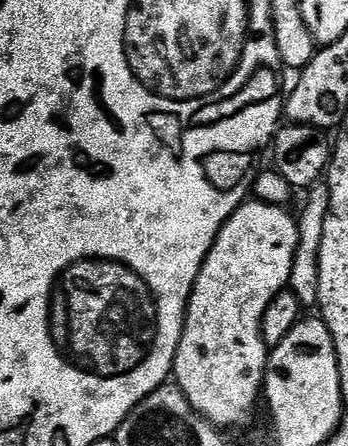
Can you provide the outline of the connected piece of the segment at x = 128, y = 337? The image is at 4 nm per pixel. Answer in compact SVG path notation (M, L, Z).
M100 253L76 257L52 277L52 285L48 285L48 341L68 369L96 377L96 381L132 377L152 357L156 337L160 337L160 297L156 297L152 281L124 257L100 257Z

